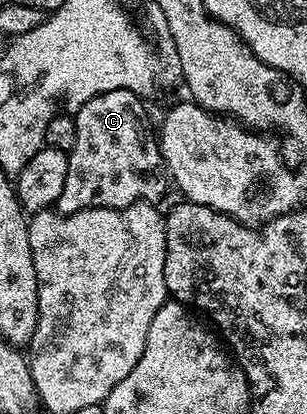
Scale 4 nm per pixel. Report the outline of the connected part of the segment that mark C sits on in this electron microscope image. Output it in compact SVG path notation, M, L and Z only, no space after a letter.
M118 88L89 98L74 113L77 142L67 157L64 192L57 203L63 215L90 208L124 208L159 202L166 194L169 176L162 156L153 154L153 128L147 125L147 108L143 104L146 104L144 97Z

